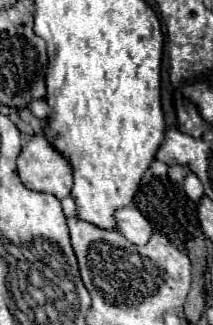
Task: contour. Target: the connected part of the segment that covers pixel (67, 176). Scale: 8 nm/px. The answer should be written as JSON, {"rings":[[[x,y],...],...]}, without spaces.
{"rings":[[[33,136],[21,148],[17,158],[17,174],[27,188],[53,194],[59,200],[69,196],[73,188],[71,166],[49,146],[43,136]]]}

